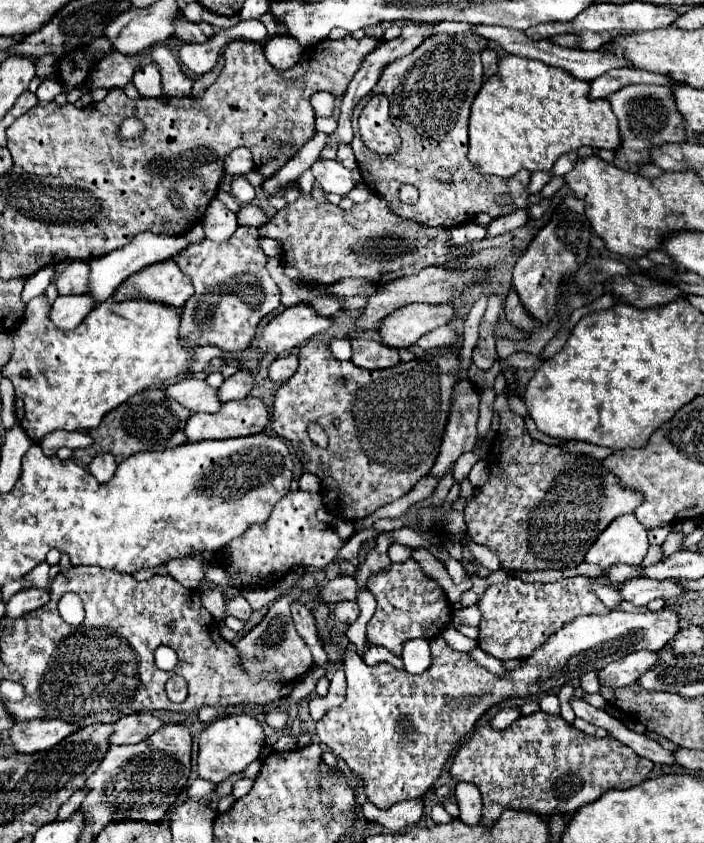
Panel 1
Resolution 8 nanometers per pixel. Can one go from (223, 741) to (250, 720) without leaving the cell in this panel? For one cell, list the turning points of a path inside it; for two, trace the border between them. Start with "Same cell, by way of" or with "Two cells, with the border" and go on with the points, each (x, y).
Same cell, by way of (237, 734)

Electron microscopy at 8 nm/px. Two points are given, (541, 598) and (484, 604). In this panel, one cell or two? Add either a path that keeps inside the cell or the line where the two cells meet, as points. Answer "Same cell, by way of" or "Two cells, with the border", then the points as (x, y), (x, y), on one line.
Same cell, by way of (541, 603), (506, 597)

